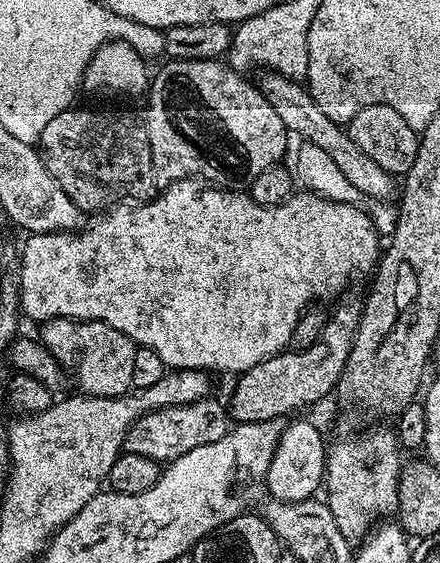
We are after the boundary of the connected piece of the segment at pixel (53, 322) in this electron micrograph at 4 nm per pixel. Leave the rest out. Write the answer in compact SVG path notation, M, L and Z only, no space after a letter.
M50 318L40 327L39 340L82 395L90 398L114 398L130 393L131 371L137 346L123 332L105 322L90 322L76 318Z

